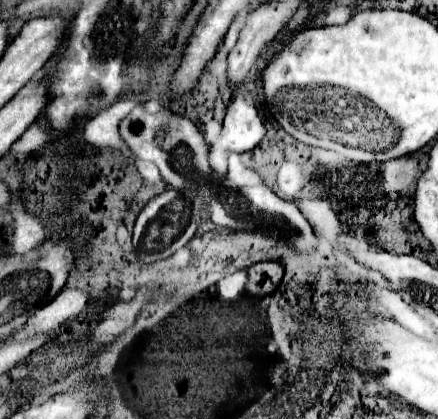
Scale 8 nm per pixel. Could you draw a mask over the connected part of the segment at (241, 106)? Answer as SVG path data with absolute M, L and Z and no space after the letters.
M236 90L234 102L228 106L222 136L216 144L210 146L210 164L216 176L226 174L226 160L232 152L248 152L258 146L266 130L258 116L254 102L242 92Z

